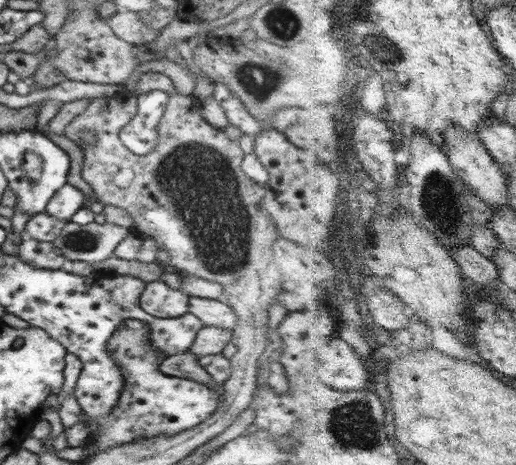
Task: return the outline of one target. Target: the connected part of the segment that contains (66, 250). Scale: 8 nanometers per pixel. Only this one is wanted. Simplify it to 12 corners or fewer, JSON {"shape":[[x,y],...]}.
{"shape":[[69,221],[52,241],[66,259],[112,257],[129,228]]}

